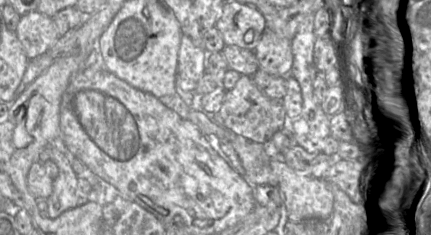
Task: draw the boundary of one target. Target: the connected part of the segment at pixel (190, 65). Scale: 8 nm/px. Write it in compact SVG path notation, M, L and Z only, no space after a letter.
M185 33L181 38L178 54L178 94L180 90L193 92L198 81L205 74L207 52L195 45Z

